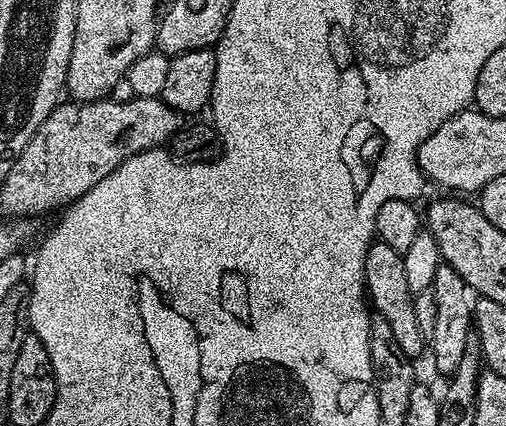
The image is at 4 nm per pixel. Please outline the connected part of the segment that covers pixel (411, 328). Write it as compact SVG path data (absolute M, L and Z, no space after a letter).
M379 240L373 241L372 247L366 252L364 285L371 309L379 318L386 320L386 324L390 324L390 329L394 332L394 340L398 340L402 352L406 352L408 358L419 359L418 356L423 350L425 353L426 340L418 329L418 320L414 317L414 295L410 284L406 284L404 255L394 252L390 244Z

